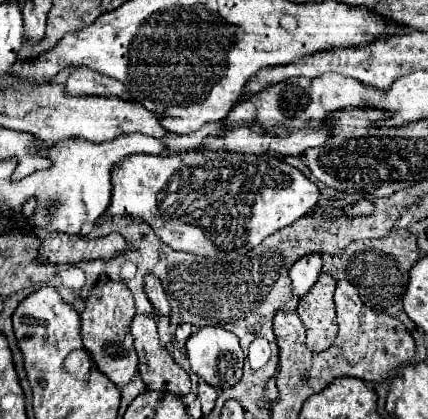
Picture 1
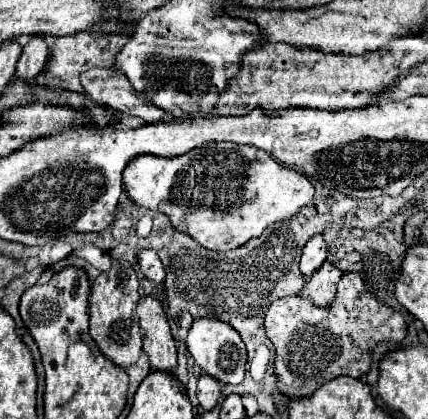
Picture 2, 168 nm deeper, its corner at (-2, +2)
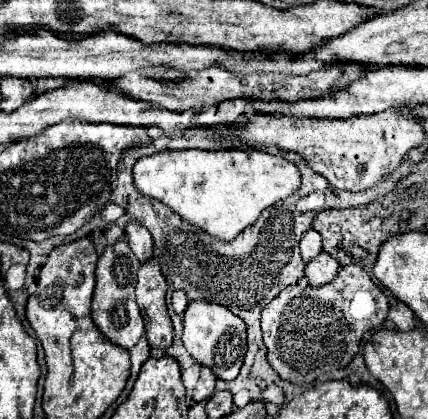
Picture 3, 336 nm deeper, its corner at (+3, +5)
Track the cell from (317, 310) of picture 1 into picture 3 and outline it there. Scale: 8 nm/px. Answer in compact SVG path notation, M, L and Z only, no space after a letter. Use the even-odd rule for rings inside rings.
M320 252L312 262L306 264L308 284L314 288L330 284L334 280L338 268L340 268L340 264L328 252Z

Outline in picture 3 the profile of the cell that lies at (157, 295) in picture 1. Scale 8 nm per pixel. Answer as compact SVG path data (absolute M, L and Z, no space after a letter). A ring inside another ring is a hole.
M130 222L126 226L126 236L128 236L128 244L132 248L132 252L136 254L136 258L144 264L152 258L152 236L150 232L138 224L138 222Z

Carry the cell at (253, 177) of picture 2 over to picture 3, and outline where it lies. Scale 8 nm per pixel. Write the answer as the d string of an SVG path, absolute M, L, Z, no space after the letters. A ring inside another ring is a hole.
M256 148L246 150L164 150L152 156L144 156L134 164L134 188L150 198L160 200L170 206L182 220L196 224L202 232L210 234L216 240L230 242L244 228L252 226L260 212L268 206L274 206L278 200L292 196L300 188L298 168L284 160L282 156L272 156Z

